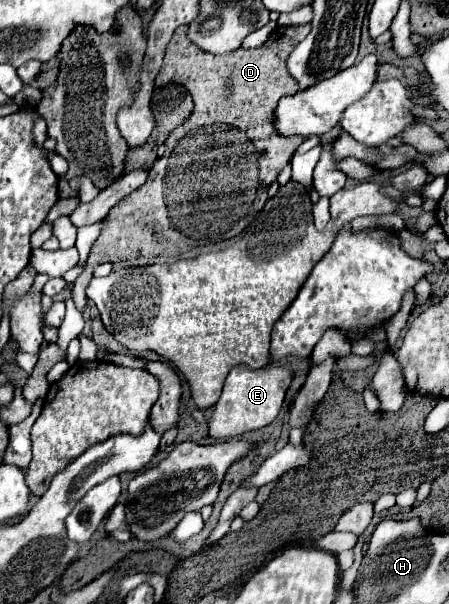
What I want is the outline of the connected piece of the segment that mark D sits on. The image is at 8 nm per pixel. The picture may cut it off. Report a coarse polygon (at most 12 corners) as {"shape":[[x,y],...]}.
{"shape":[[310,25],[202,53],[176,29],[156,85],[194,111],[102,221],[94,267],[232,239],[300,135],[274,109]]}

